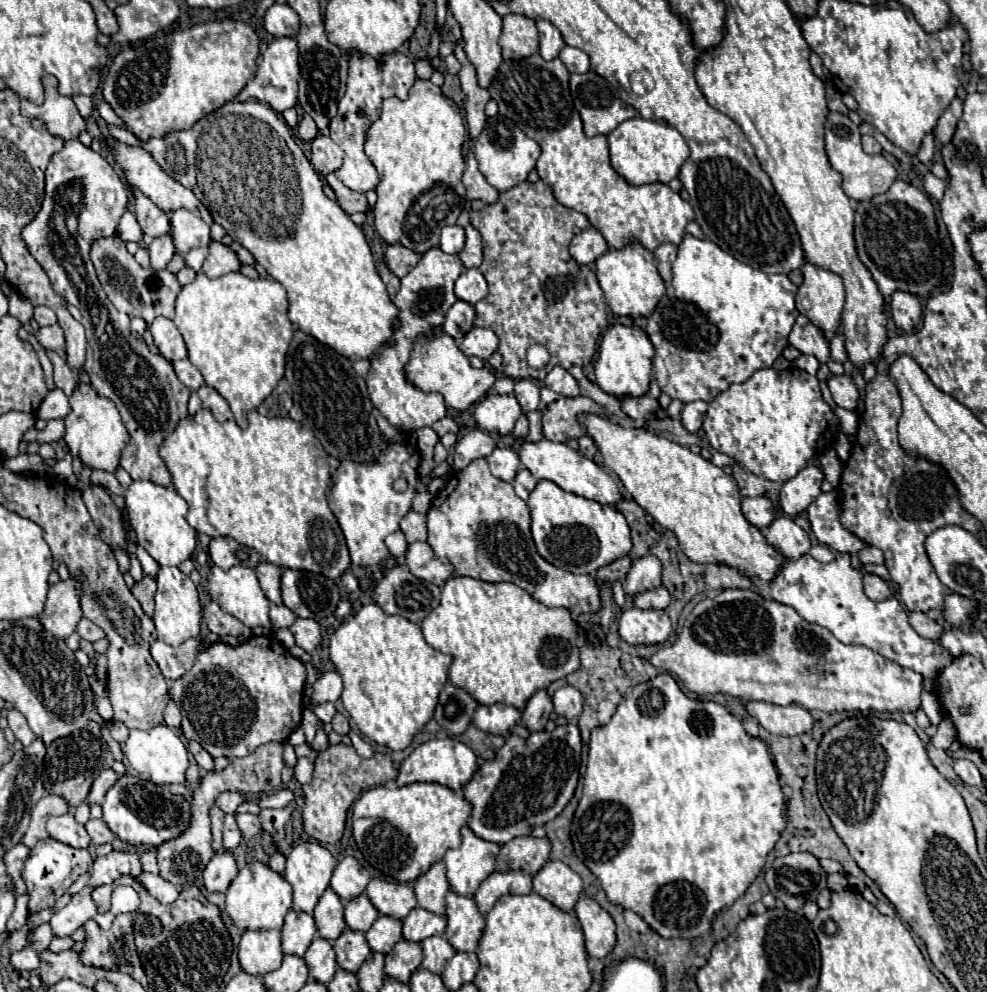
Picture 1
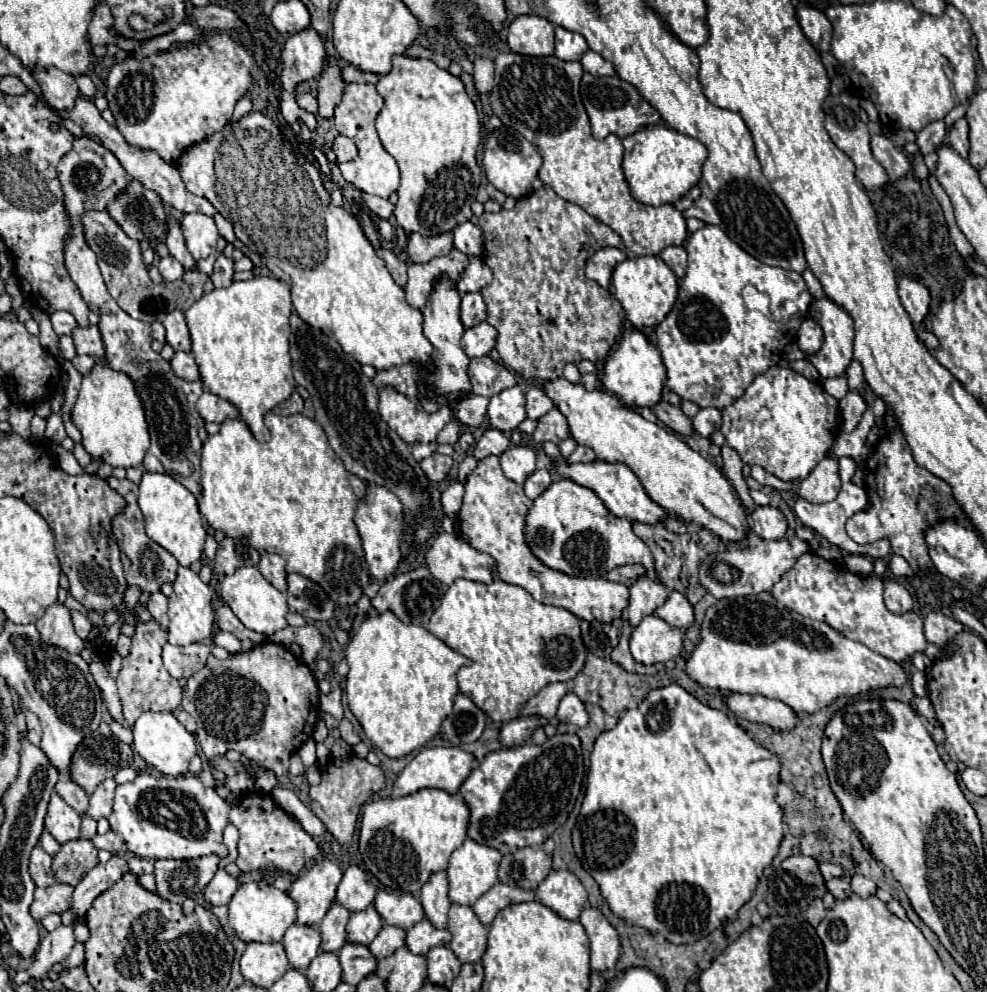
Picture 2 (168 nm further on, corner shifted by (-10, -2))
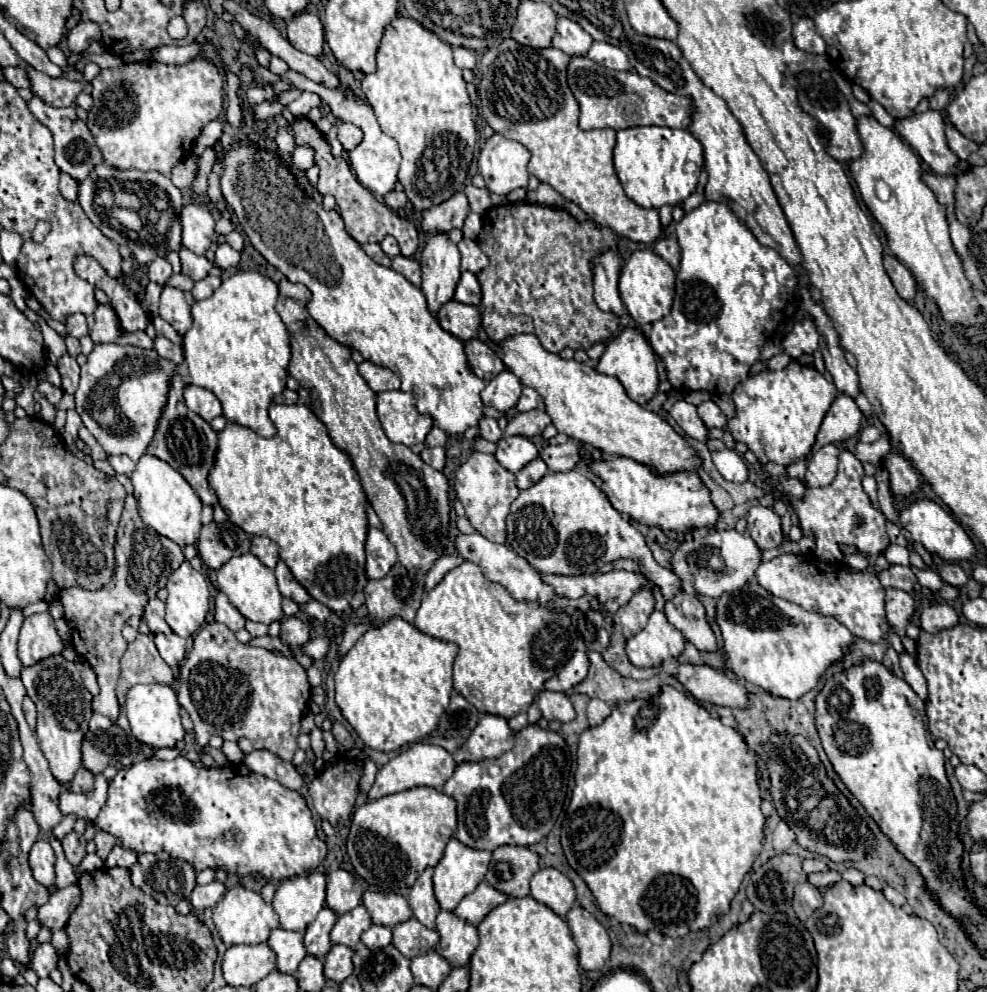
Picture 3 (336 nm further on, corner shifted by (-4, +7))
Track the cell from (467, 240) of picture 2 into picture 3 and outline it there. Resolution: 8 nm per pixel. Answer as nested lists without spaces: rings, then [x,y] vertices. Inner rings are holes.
[[[470,212],[470,214],[466,216],[466,220],[464,220],[462,234],[464,234],[464,238],[476,240],[476,236],[478,236],[480,228],[482,228],[482,216],[480,216],[480,214],[474,214],[474,212]]]

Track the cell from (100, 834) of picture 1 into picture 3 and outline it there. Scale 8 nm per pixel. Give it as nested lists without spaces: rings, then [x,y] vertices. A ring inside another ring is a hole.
[[[98,830],[96,836],[94,836],[94,844],[96,844],[96,848],[98,848],[96,854],[98,854],[102,860],[106,860],[108,854],[110,854],[110,850],[116,846],[116,838],[114,838],[112,834],[108,834],[108,832]]]

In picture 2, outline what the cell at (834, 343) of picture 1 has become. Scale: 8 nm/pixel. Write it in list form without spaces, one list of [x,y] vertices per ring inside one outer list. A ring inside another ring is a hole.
[[[854,359],[846,371],[848,377],[848,389],[850,391],[858,391],[860,395],[866,395],[866,383],[864,383],[864,371],[862,365]]]

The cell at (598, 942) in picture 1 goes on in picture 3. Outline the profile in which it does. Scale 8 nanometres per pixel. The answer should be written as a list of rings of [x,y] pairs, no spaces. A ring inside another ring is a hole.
[[[574,906],[566,922],[574,934],[574,942],[578,946],[580,966],[584,970],[598,970],[610,958],[610,936],[606,928],[582,906]]]

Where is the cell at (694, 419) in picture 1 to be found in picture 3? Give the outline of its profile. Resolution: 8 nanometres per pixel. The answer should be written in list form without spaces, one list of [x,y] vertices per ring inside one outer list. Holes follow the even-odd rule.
[[[710,400],[710,402],[702,402],[698,406],[698,416],[700,420],[706,424],[706,428],[722,428],[726,424],[726,416],[720,412],[720,408]]]

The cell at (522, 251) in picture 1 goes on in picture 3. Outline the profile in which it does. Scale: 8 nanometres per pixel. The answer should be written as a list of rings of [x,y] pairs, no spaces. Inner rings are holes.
[[[530,202],[490,208],[484,216],[482,232],[478,234],[478,246],[490,258],[490,266],[478,272],[478,282],[482,286],[482,326],[490,340],[494,344],[500,344],[516,334],[536,334],[540,344],[554,354],[562,352],[566,346],[574,350],[588,350],[596,342],[610,340],[618,330],[618,316],[614,312],[600,310],[594,302],[590,260],[596,250],[608,250],[608,246],[616,246],[618,240],[620,236],[614,230],[598,226],[590,218],[578,224],[576,218],[562,208]]]

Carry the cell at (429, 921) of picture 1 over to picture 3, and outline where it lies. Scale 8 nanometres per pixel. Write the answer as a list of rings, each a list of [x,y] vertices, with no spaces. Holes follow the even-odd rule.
[[[410,918],[398,926],[392,928],[394,930],[394,938],[392,944],[406,956],[406,958],[414,958],[424,954],[426,950],[434,948],[440,942],[440,934],[436,930],[426,928],[424,924],[420,924],[416,918]]]

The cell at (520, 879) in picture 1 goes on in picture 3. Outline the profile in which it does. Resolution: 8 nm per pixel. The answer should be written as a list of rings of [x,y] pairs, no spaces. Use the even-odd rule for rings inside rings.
[[[480,882],[472,894],[462,898],[462,902],[456,906],[454,912],[456,912],[456,916],[478,926],[492,908],[504,904],[508,898],[510,898],[508,894],[496,890],[488,882]]]

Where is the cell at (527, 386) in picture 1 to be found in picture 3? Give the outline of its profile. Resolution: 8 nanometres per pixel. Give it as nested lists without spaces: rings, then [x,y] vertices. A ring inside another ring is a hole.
[[[524,386],[516,410],[518,410],[518,412],[530,412],[530,410],[534,410],[534,408],[542,408],[542,406],[544,406],[544,398],[542,398],[534,388]]]

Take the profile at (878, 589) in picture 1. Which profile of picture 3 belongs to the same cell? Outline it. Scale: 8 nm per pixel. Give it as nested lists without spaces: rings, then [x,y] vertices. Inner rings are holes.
[[[886,588],[886,616],[900,638],[906,636],[908,618],[914,612],[914,600],[908,592],[898,588]]]

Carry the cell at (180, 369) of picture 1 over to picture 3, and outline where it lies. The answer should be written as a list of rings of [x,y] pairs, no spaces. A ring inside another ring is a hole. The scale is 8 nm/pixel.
[[[158,336],[158,338],[154,340],[154,348],[156,348],[156,352],[158,352],[162,358],[166,358],[166,360],[174,362],[176,366],[180,366],[180,364],[184,362],[182,346],[180,346],[180,344],[170,342],[170,340],[168,340],[168,338],[164,338],[164,336]]]

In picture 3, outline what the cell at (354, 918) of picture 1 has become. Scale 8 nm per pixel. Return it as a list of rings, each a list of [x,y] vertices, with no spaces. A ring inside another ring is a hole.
[[[360,904],[354,910],[338,916],[338,922],[334,924],[330,938],[332,938],[332,942],[340,942],[340,944],[354,948],[360,940],[360,934],[366,932],[370,926],[372,926],[372,918],[370,918],[366,906]]]

